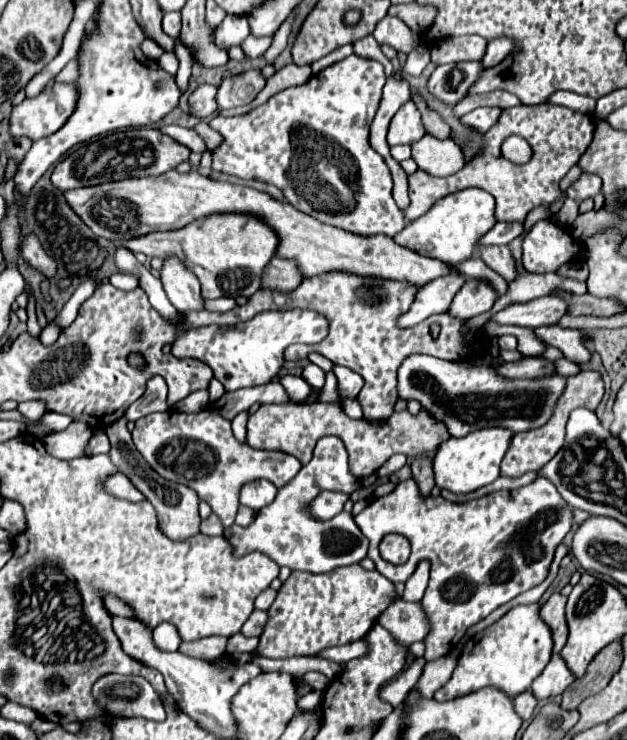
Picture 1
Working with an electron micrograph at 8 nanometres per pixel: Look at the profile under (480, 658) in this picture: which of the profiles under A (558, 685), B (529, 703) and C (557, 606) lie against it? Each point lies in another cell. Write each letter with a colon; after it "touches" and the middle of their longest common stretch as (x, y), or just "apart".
A: touches (541, 670)
B: touches (521, 693)
C: touches (547, 627)

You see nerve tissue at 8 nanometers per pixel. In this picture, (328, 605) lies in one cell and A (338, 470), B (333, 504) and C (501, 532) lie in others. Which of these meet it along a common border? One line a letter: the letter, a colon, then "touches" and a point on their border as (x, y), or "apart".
A: touches (326, 571)
B: apart
C: touches (384, 576)

